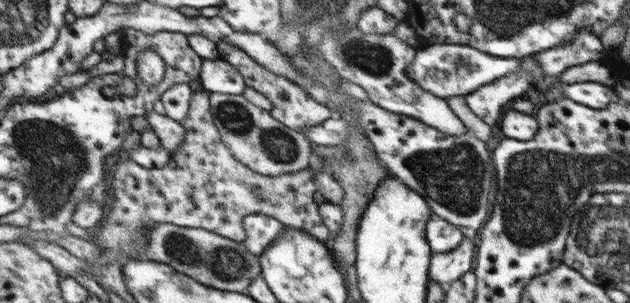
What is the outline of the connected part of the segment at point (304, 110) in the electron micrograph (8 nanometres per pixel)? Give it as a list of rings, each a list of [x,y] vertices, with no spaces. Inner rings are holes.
[[[219,41],[216,45],[220,59],[231,63],[240,72],[247,87],[259,90],[271,101],[270,114],[281,123],[284,123],[286,127],[302,132],[307,127],[314,127],[334,116],[333,111],[326,104],[319,103],[303,86],[296,84],[293,80],[283,75],[277,75],[268,71],[266,67],[263,67],[263,65],[248,55],[243,48],[225,41]]]

